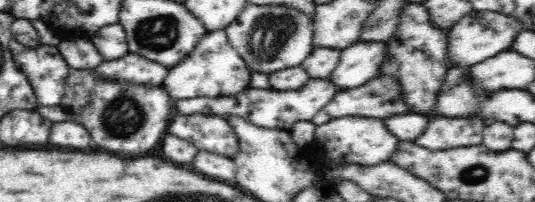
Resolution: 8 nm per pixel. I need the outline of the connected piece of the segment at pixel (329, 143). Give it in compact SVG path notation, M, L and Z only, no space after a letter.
M350 116L331 119L316 125L314 142L323 148L323 154L337 163L376 165L389 161L400 140L389 132L382 119Z

